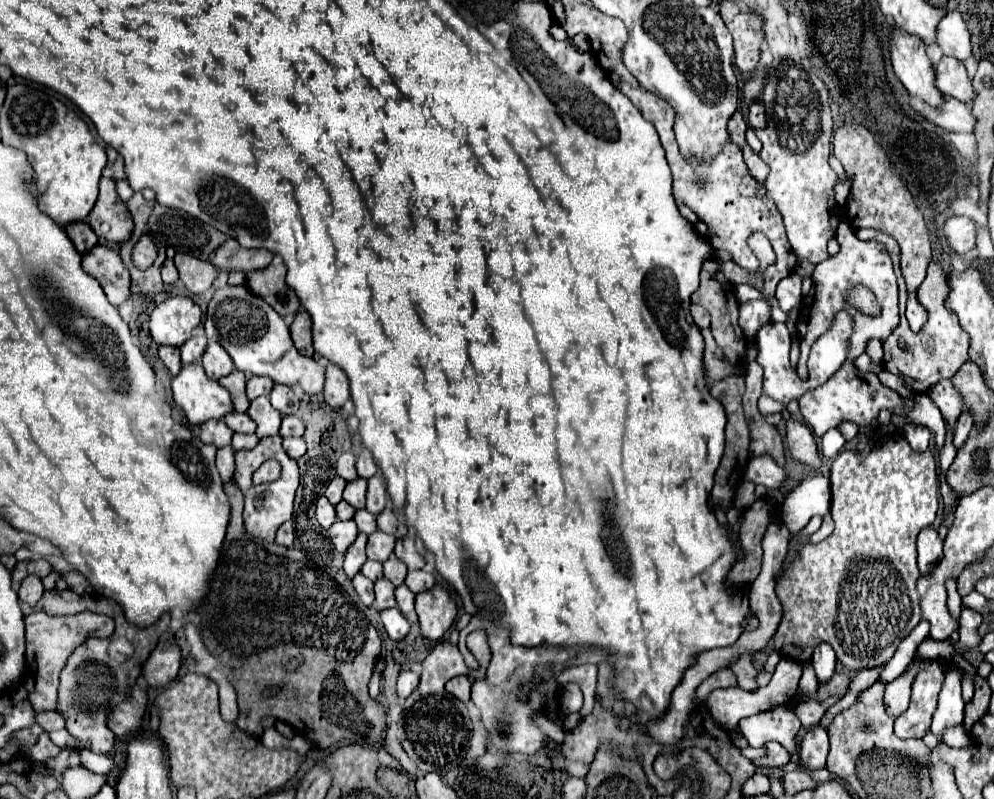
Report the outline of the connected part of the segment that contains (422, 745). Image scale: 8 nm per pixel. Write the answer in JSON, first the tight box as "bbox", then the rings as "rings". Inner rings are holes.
{"bbox":[396,640,472,774],"rings":[[[446,640],[434,646],[422,666],[424,670],[420,676],[420,684],[406,698],[396,736],[408,758],[418,766],[420,772],[446,774],[464,760],[468,752],[468,740],[472,736],[472,726],[468,722],[466,706],[458,698],[448,694],[444,690],[444,684],[454,676],[468,676],[468,666],[464,664],[460,650]]]}

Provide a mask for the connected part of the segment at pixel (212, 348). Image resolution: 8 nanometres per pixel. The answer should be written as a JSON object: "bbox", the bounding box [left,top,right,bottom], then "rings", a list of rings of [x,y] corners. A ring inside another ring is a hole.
{"bbox":[202,342,234,380],"rings":[[[210,342],[204,356],[202,356],[202,366],[212,380],[220,380],[222,376],[230,374],[234,370],[234,364],[230,362],[230,356],[218,342]]]}

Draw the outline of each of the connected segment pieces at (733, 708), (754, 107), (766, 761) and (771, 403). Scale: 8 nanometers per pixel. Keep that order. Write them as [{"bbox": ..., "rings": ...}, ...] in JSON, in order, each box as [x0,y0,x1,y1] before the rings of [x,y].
[{"bbox":[706,657,802,732],"rings":[[[781,657],[775,672],[770,680],[770,684],[764,686],[764,688],[758,688],[753,692],[742,690],[739,686],[735,686],[727,689],[716,689],[716,692],[712,692],[706,700],[706,706],[714,718],[716,724],[720,724],[726,732],[734,732],[738,722],[746,716],[752,716],[752,714],[758,714],[758,712],[766,712],[766,710],[772,710],[776,706],[784,706],[792,700],[792,696],[798,692],[798,680],[802,676],[802,666],[796,664],[796,660],[791,658]]]},{"bbox":[748,101,766,128],"rings":[[[759,101],[752,102],[749,107],[748,124],[750,128],[766,128],[766,112],[764,106]]]},{"bbox":[753,741,791,768],"rings":[[[770,741],[766,747],[766,756],[753,762],[757,767],[780,768],[791,760],[788,751],[778,742]]]},{"bbox":[758,394,786,414],"rings":[[[762,394],[760,400],[758,400],[758,408],[760,408],[762,414],[772,414],[781,413],[786,409],[786,406],[780,404],[780,402],[776,402],[776,400],[772,400],[772,398],[768,398],[766,394]]]}]

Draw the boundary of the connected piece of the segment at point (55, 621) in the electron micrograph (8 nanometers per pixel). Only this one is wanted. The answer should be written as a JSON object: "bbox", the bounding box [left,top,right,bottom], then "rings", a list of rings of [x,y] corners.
{"bbox":[26,612,114,712],"rings":[[[34,612],[26,616],[26,690],[36,712],[54,710],[58,674],[66,664],[66,658],[72,654],[74,646],[80,646],[86,638],[98,636],[108,638],[114,632],[114,620],[104,614],[74,614],[74,616],[48,616],[44,612]]]}

